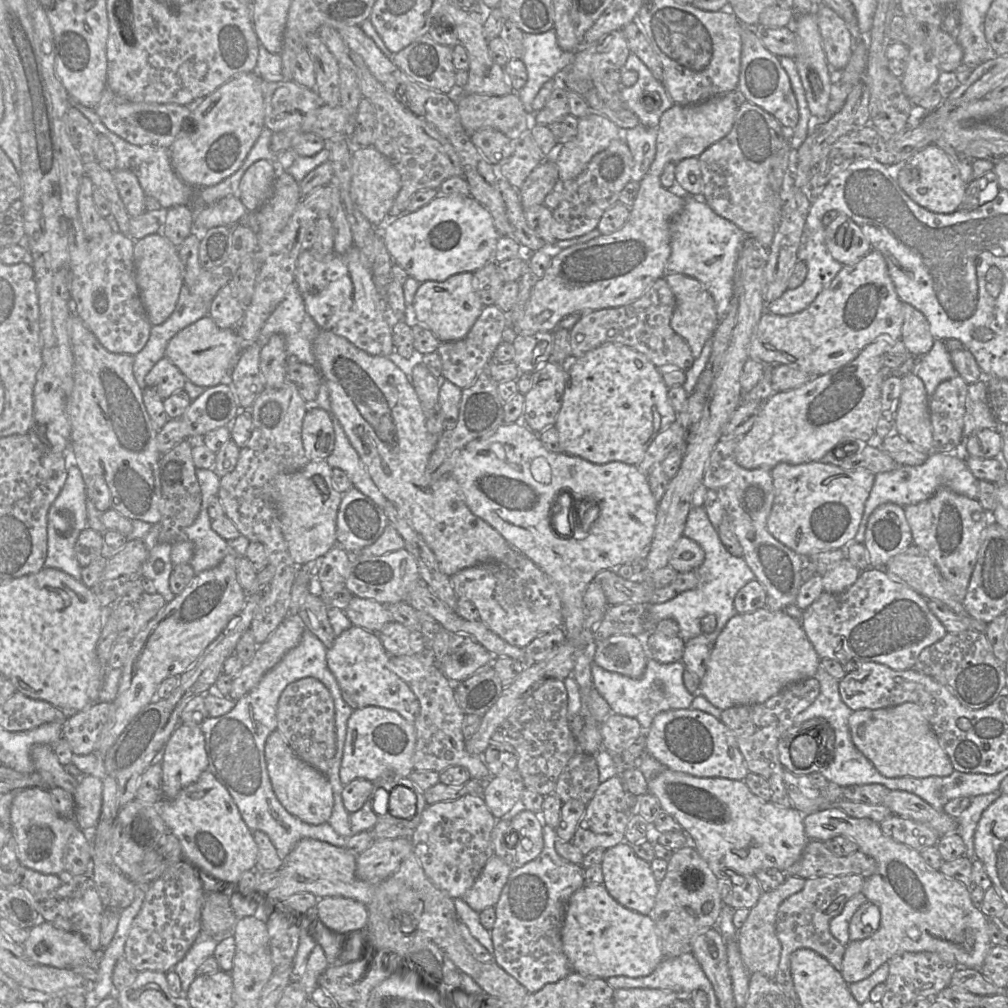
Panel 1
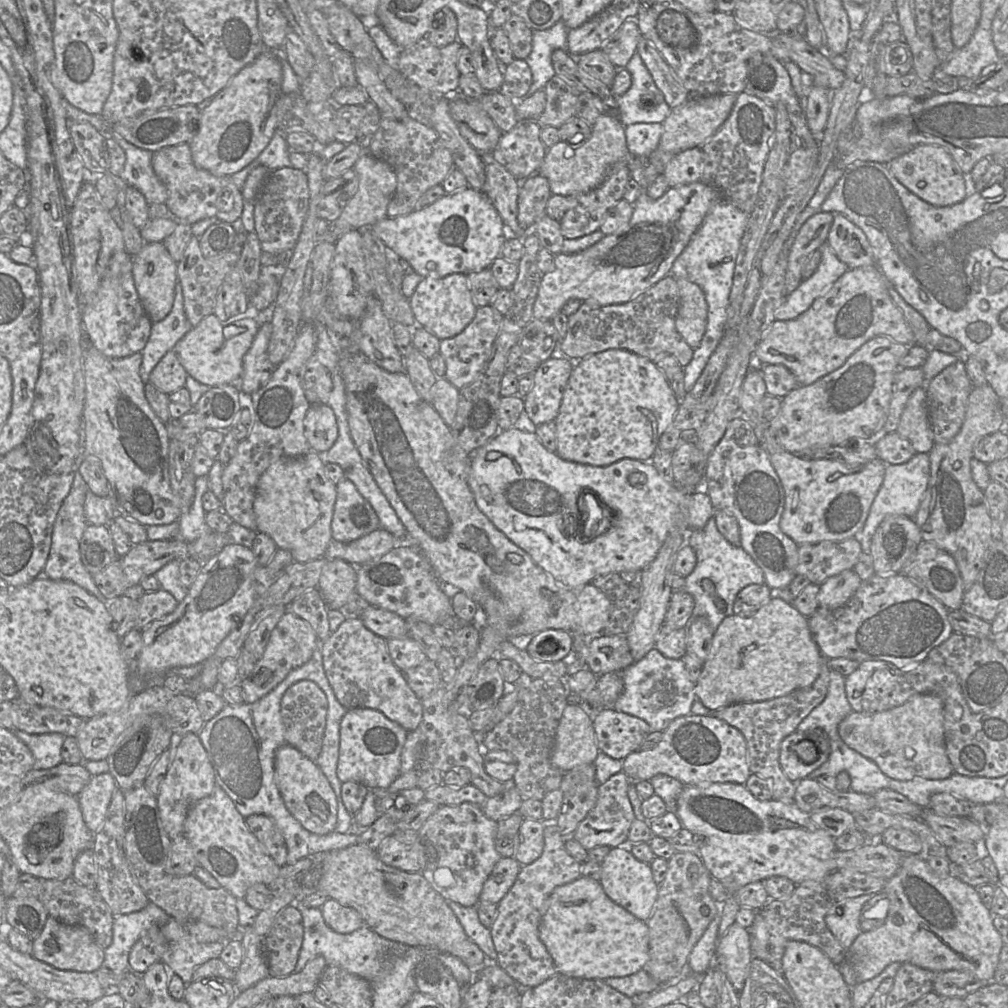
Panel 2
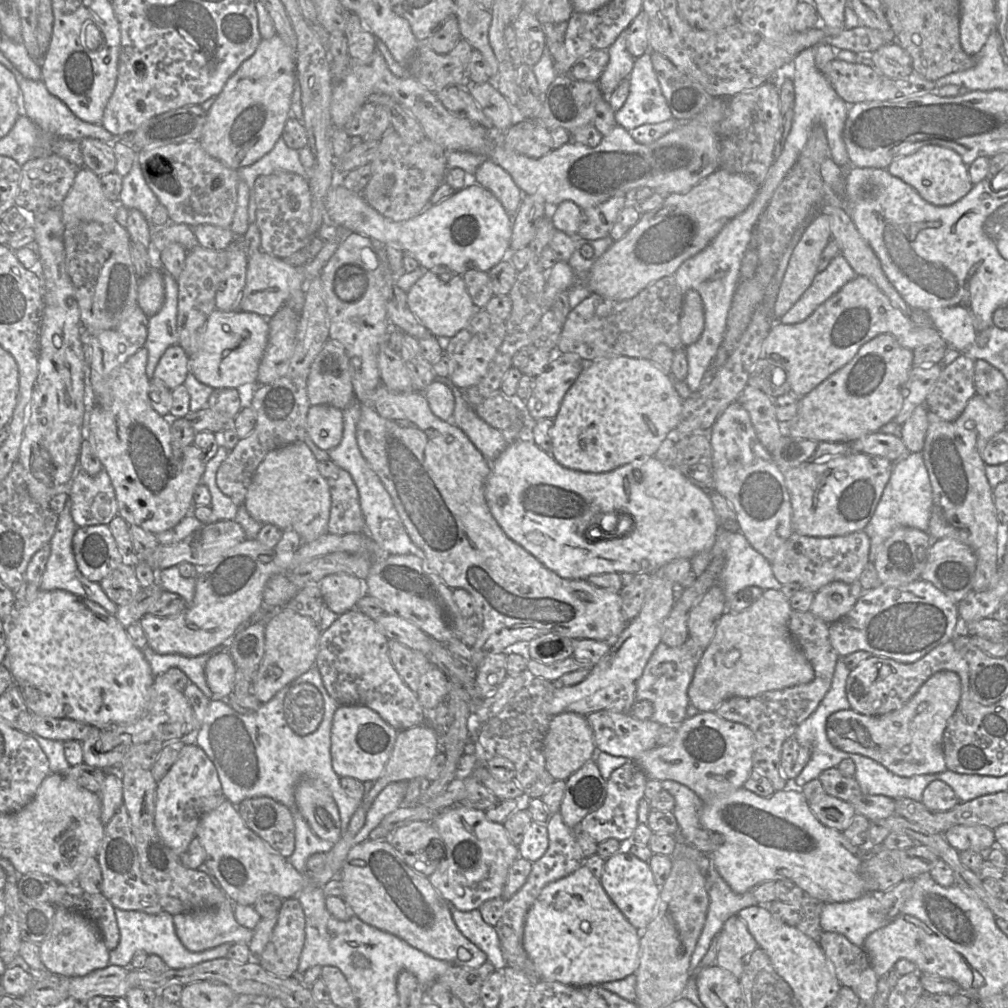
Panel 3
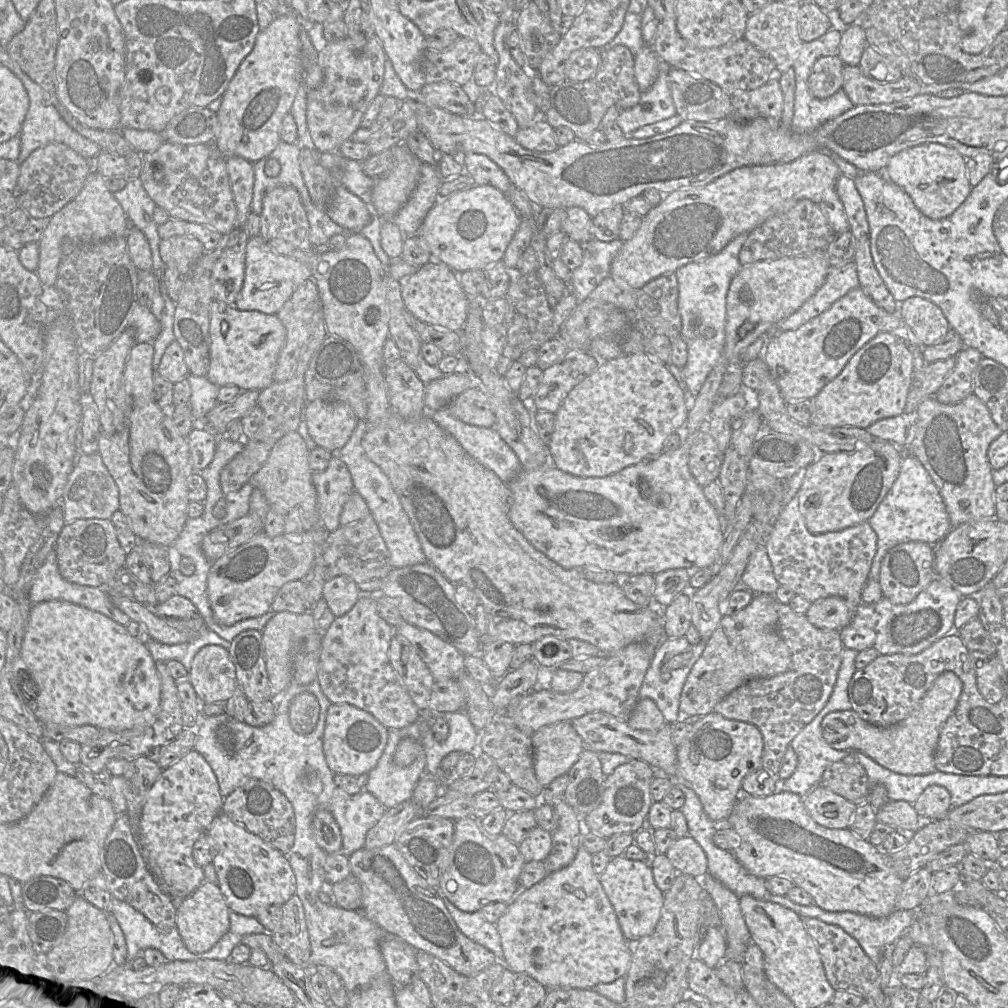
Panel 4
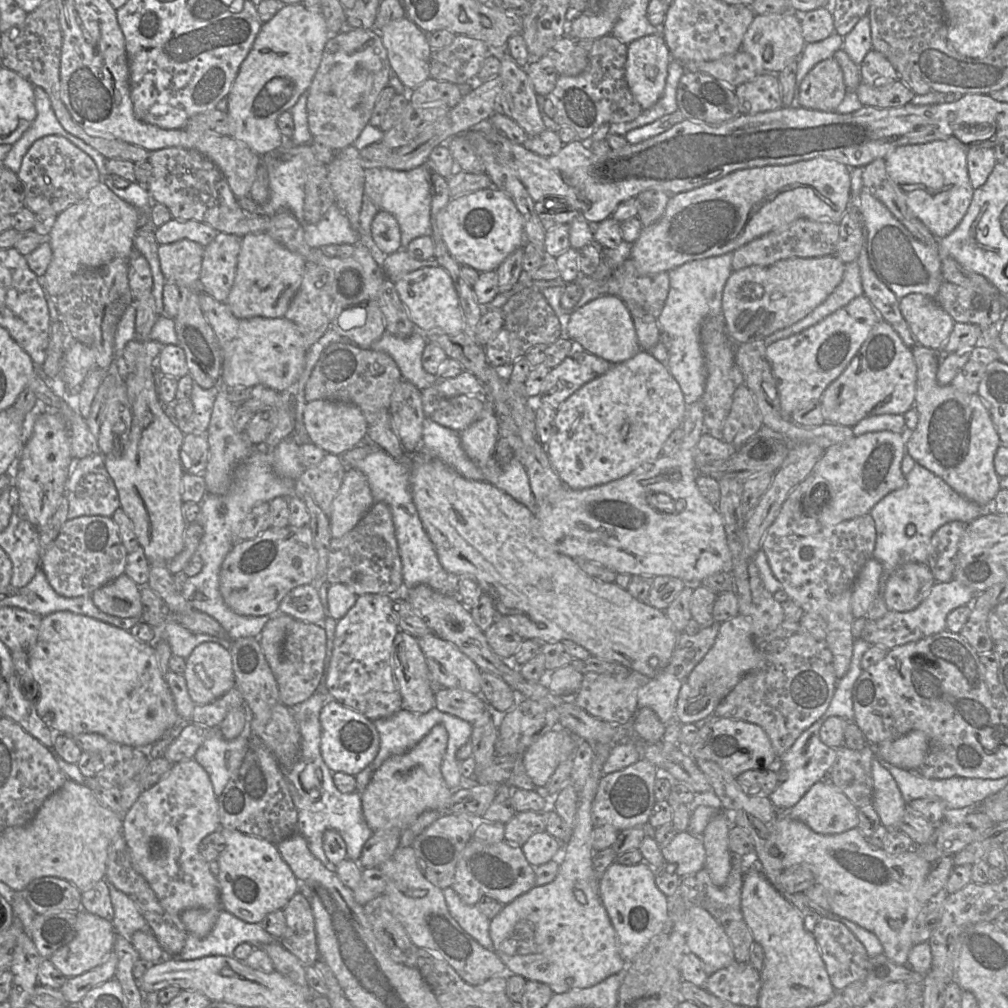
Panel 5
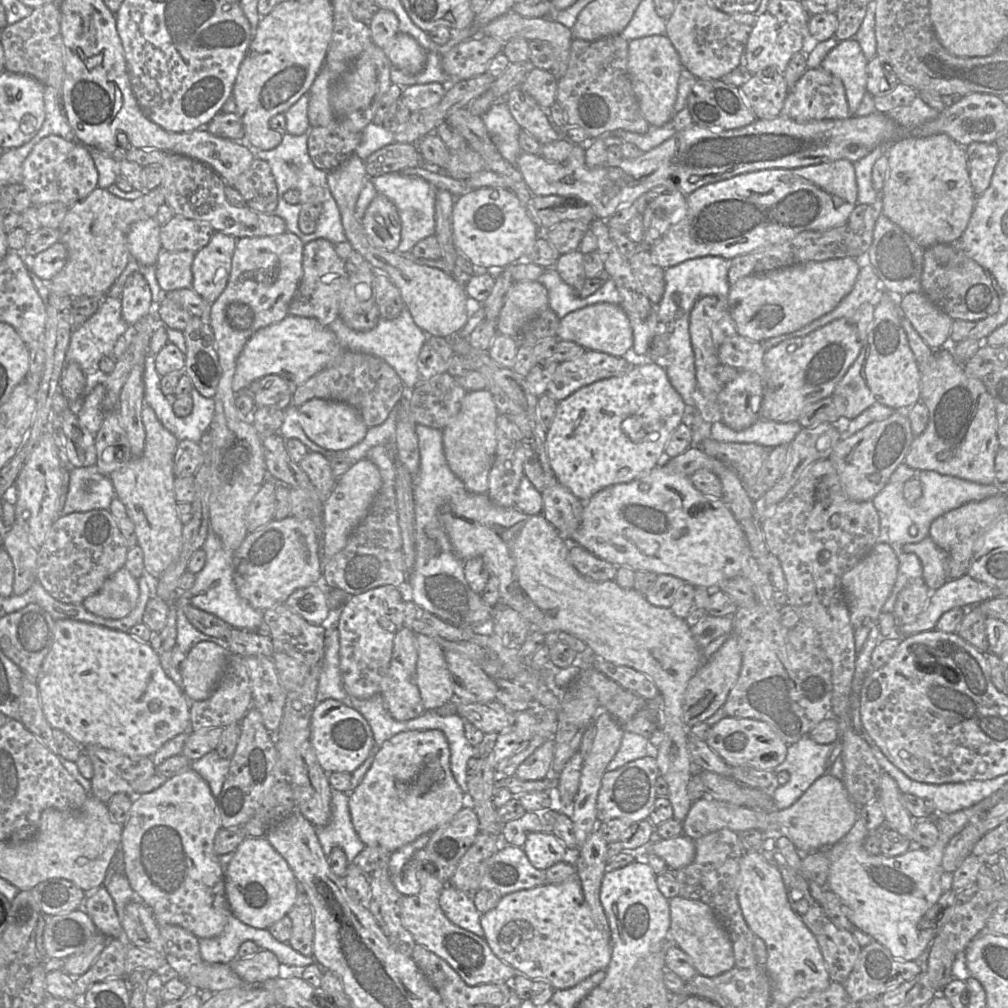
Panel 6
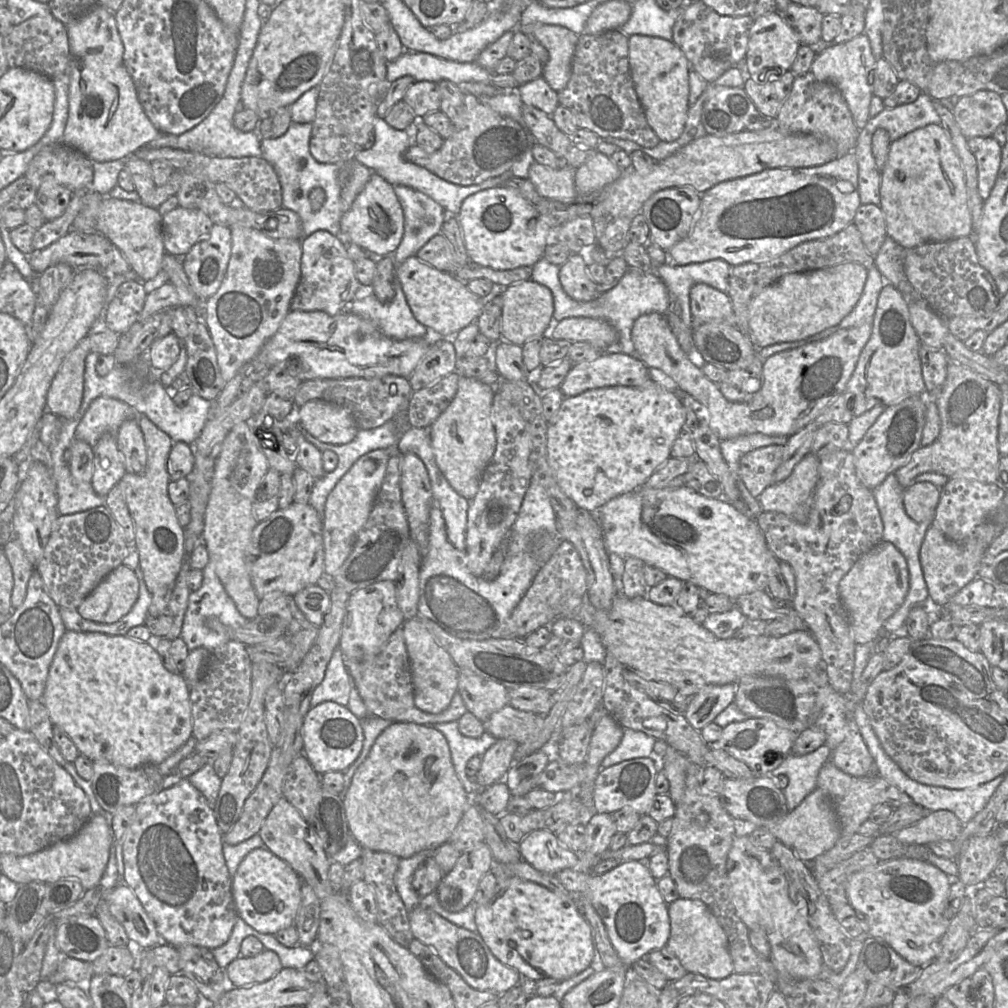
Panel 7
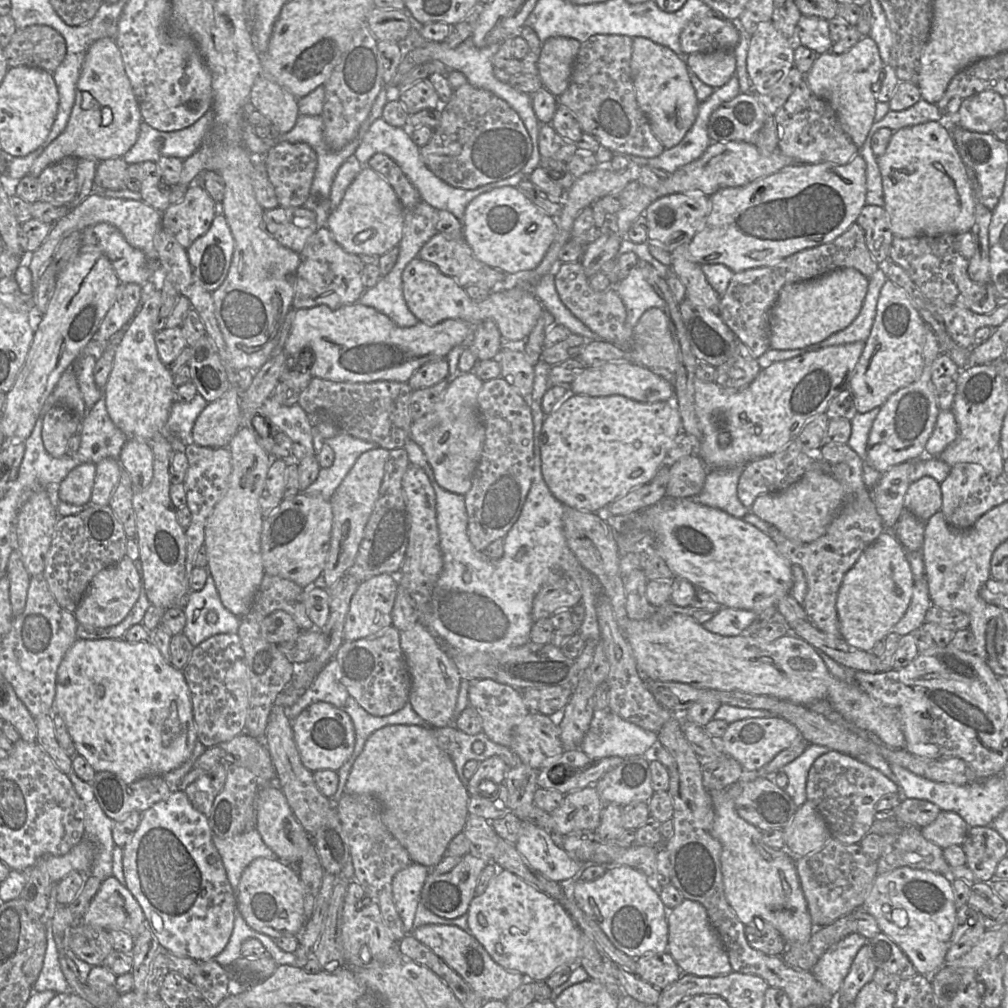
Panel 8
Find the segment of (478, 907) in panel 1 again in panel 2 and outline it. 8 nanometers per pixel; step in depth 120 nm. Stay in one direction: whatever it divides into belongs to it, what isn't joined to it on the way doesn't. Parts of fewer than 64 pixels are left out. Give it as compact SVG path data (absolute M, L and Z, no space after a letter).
M501 857L483 885L478 904L498 905L515 883L521 867L514 857Z

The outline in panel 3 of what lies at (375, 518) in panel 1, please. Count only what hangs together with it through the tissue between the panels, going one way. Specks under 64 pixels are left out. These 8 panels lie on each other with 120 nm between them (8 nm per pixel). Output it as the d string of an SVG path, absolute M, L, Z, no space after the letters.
M344 469L328 480L331 510L328 533L334 535L357 534L366 530L359 493L352 476Z

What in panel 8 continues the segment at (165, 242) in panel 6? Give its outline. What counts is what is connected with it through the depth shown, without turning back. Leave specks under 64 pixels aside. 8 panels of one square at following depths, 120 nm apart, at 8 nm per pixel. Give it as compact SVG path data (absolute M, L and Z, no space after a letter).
M200 182L186 188L183 199L161 213L161 226L185 249L204 235L217 214L217 204Z

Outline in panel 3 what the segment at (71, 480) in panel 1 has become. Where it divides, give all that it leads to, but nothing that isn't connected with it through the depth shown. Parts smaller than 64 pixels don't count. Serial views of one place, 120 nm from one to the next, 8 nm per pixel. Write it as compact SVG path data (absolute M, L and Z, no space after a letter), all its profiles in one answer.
M71 501L65 503L62 510L56 530L50 540L51 552L46 564L45 571L41 577L40 590L50 591L55 589L62 589L71 592L77 596L95 602L107 610L110 614L115 615L118 605L115 604L103 591L98 582L88 580L78 569L73 552L72 540L78 526L75 524L71 515Z

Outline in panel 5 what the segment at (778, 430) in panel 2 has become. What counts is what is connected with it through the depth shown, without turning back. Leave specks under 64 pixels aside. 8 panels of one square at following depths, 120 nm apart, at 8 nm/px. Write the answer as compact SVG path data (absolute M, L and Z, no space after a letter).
M880 319L846 369L824 391L820 402L825 422L852 428L869 416L904 415L914 406L916 382L912 350L889 323Z

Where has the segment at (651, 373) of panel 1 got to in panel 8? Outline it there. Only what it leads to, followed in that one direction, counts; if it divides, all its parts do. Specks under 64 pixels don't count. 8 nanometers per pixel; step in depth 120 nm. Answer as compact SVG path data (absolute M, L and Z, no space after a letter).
M569 393L543 421L543 478L562 504L580 511L597 512L651 481L665 464L668 451L681 430L681 417L673 400L642 403L622 395L591 397Z

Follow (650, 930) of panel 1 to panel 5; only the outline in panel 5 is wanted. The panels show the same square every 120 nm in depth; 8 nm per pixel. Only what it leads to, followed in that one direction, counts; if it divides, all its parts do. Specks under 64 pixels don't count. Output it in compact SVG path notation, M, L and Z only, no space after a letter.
M594 744L590 774L579 792L575 825L559 856L556 878L518 896L490 920L493 951L505 964L506 974L545 983L554 993L594 986L613 974L623 973L628 964L621 956L616 931L600 899L600 874L593 866L592 803L613 746Z

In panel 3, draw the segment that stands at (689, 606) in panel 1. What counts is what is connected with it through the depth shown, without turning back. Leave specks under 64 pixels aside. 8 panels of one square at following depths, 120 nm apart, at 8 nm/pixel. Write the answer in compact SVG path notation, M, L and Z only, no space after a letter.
M719 529L713 548L709 552L698 553L690 559L692 571L695 572L697 576L700 576L714 556L722 556L724 558L724 565L718 583L724 591L726 609L735 595L747 587L757 586L763 590L779 590L783 586L775 578L770 562L755 550L740 532L730 532Z

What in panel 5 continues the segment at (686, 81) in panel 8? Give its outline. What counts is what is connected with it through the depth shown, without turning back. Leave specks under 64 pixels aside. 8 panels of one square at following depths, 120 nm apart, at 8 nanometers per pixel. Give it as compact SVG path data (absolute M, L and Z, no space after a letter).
M661 34L641 37L627 46L626 80L634 98L646 110L664 92L672 56Z

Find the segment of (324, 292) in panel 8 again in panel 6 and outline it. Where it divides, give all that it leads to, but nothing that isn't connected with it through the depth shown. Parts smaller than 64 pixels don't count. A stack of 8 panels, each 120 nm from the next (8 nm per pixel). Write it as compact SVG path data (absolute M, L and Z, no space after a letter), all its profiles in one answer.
M323 238L304 245L303 276L288 306L290 315L314 318L323 326L329 326L339 317L339 308L345 296L349 273L345 268L345 260L335 251L335 245Z

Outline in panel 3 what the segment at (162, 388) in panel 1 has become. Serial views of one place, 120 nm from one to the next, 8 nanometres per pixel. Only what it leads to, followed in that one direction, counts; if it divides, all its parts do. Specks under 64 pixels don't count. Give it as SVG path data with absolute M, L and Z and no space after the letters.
M177 343L167 348L154 371L153 379L170 390L182 385L190 372L190 357Z

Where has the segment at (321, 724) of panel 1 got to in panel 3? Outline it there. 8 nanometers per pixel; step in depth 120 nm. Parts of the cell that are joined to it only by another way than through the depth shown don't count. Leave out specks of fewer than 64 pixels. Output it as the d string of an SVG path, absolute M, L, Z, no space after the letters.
M310 683L292 687L284 698L283 708L288 726L299 736L316 731L324 715L323 697Z

